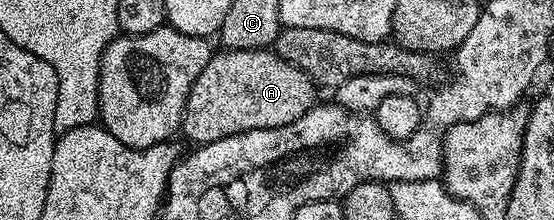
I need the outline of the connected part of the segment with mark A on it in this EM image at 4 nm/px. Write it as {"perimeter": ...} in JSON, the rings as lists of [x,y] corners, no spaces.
{"perimeter":[[[229,49],[216,52],[205,63],[205,71],[197,75],[197,83],[189,91],[187,109],[183,112],[182,136],[195,141],[196,146],[208,145],[229,135],[248,133],[258,129],[272,129],[301,119],[316,104],[317,86],[305,71],[293,63],[281,59],[271,49]]]}

